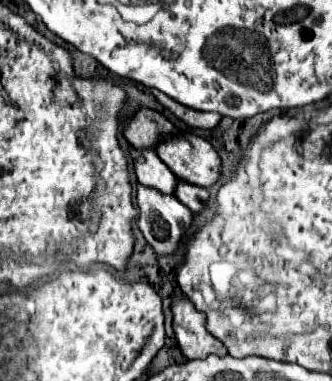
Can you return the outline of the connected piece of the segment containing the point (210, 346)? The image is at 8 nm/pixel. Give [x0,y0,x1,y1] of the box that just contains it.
[173,298,227,360]

